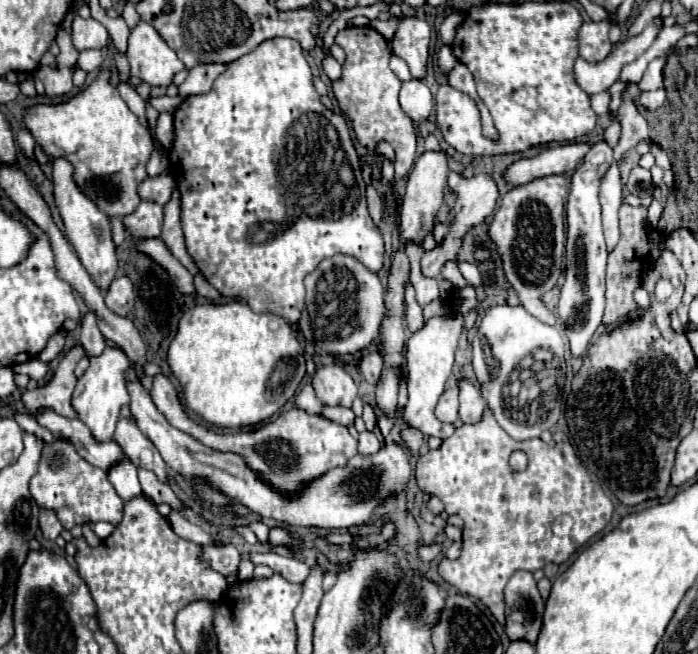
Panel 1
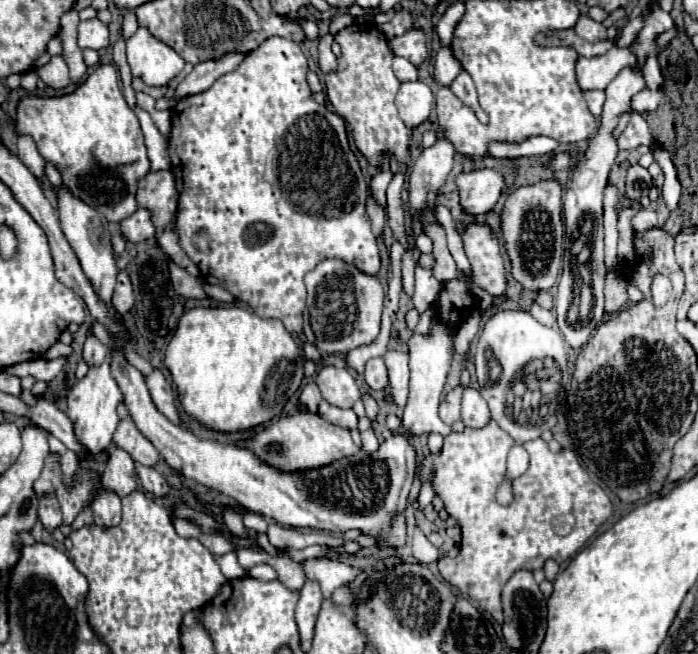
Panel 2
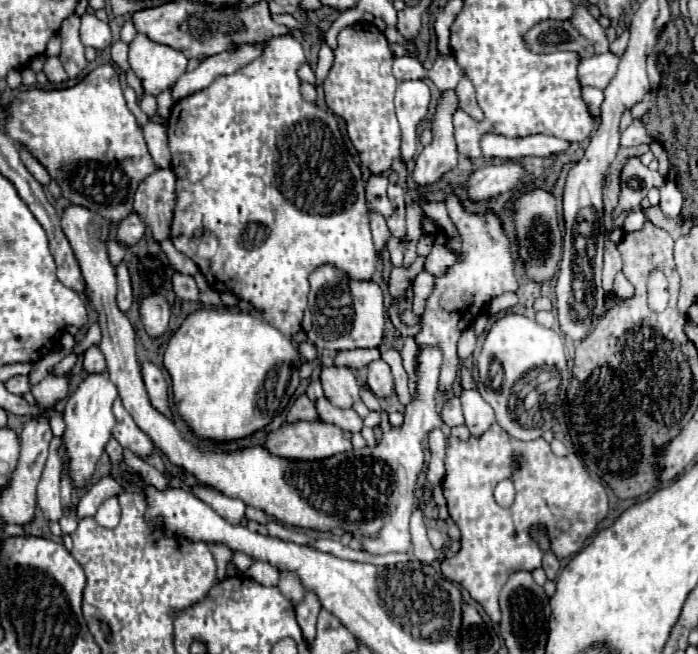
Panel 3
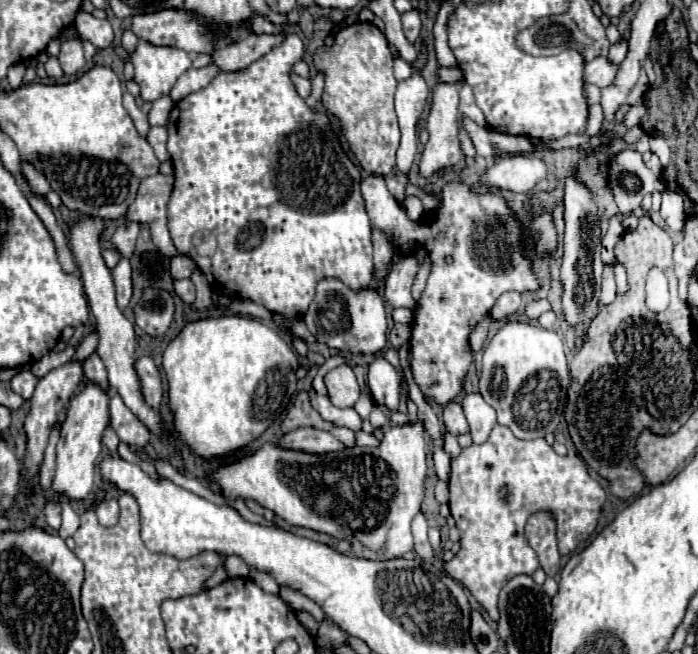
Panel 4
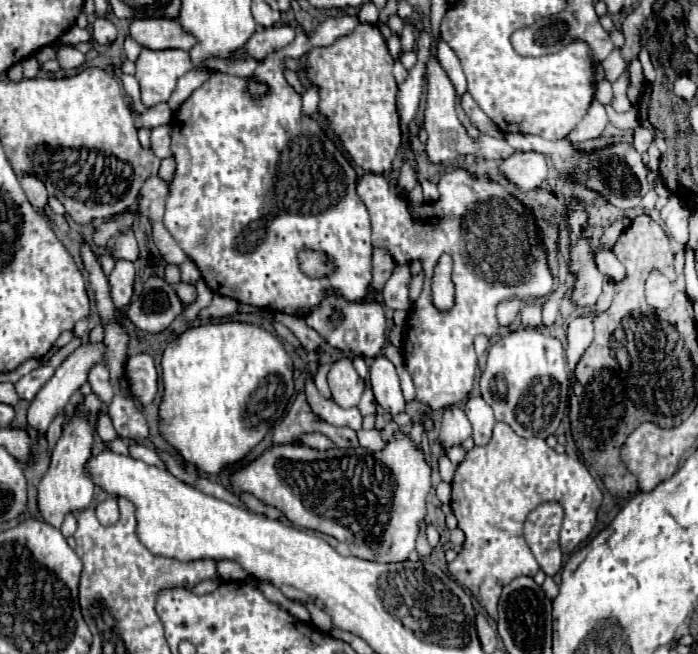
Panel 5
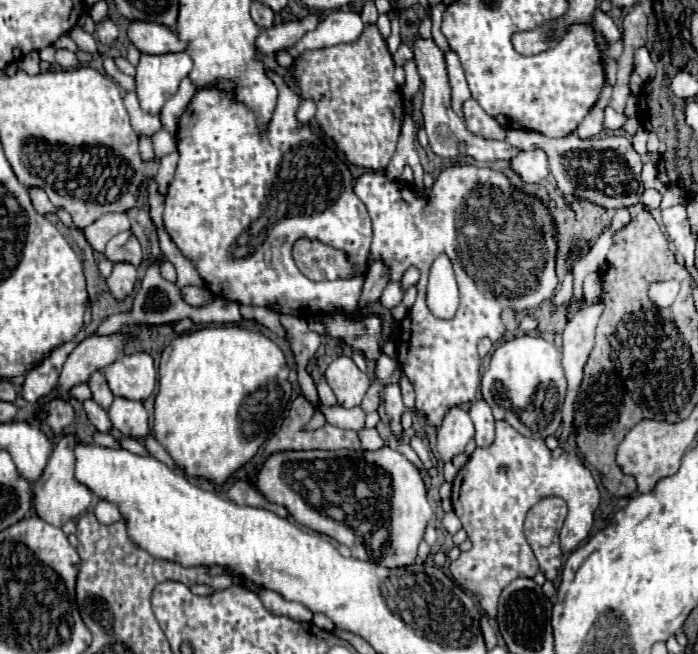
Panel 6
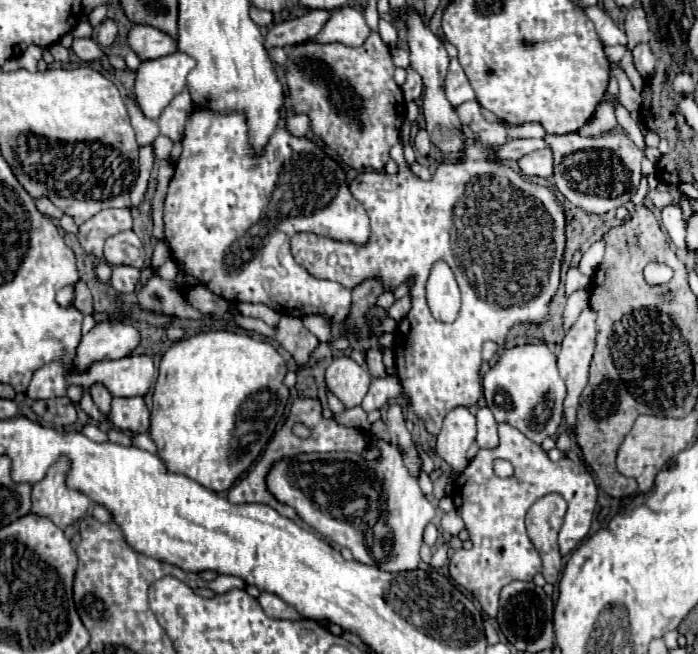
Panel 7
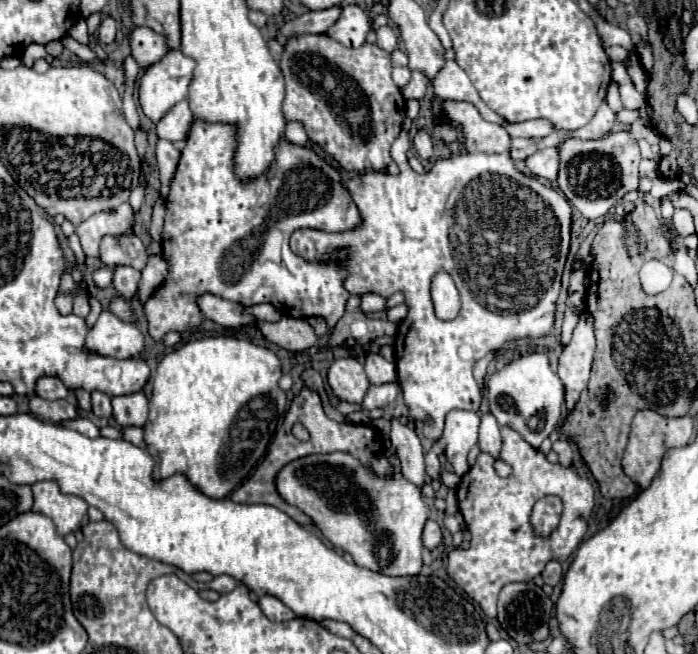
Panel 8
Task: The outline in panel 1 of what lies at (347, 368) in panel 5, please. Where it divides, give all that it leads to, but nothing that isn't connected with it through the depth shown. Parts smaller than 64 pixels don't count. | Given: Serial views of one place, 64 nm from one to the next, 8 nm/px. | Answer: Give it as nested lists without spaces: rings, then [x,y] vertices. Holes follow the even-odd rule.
[[[336,364],[318,368],[312,378],[312,386],[318,398],[328,406],[350,408],[354,398],[358,396],[358,388],[352,376],[342,366],[336,366]]]

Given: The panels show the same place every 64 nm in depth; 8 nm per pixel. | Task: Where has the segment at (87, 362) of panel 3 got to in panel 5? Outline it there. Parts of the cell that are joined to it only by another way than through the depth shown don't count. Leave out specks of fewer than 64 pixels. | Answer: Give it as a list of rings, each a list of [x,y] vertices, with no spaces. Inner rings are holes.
[[[98,364],[90,370],[88,384],[92,386],[92,392],[100,398],[100,402],[110,404],[110,400],[114,396],[114,388],[110,384],[110,374],[108,374],[108,368],[104,364]]]

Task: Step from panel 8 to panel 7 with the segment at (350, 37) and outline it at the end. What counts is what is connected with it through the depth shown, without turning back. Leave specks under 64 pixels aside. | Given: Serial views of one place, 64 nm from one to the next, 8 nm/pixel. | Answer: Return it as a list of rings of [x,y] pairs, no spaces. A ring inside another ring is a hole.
[[[342,6],[332,12],[332,18],[322,28],[322,32],[312,38],[316,42],[340,42],[346,46],[360,46],[368,38],[370,28],[364,20],[364,14],[352,6]]]

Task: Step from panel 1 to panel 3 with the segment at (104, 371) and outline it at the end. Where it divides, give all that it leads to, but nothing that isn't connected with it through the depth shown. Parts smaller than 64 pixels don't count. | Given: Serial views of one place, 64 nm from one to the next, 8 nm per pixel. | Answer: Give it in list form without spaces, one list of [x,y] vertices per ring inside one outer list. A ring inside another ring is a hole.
[[[90,374],[82,380],[82,384],[76,388],[76,392],[68,398],[68,404],[64,408],[64,436],[62,436],[62,448],[66,452],[66,464],[62,468],[62,474],[66,474],[74,488],[84,488],[90,484],[94,466],[98,458],[104,452],[104,446],[108,438],[112,436],[112,428],[116,424],[116,418],[112,414],[112,402],[118,398],[116,386],[110,382],[108,374]]]

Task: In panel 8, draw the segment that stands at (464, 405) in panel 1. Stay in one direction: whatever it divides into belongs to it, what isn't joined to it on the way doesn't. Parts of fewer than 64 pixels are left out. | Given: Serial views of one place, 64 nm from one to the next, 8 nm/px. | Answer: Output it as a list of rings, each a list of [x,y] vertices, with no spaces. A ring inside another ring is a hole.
[[[484,414],[482,416],[478,446],[480,446],[482,452],[488,452],[492,456],[498,456],[500,454],[500,448],[502,448],[500,426],[498,426],[498,422],[496,422],[496,418],[492,414]]]

